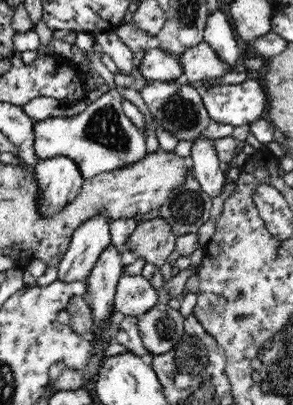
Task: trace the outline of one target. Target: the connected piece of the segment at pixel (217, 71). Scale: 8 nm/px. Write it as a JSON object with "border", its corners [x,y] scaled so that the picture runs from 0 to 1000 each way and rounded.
{"border":[[[700,101],[672,106],[659,116],[625,126],[625,133],[608,136],[614,160],[625,175],[625,185],[645,198],[645,202],[679,200],[700,195],[700,200],[727,200],[737,190],[754,190],[771,180],[785,180],[785,170],[768,156],[758,156],[754,146],[734,133],[734,123]]]}

